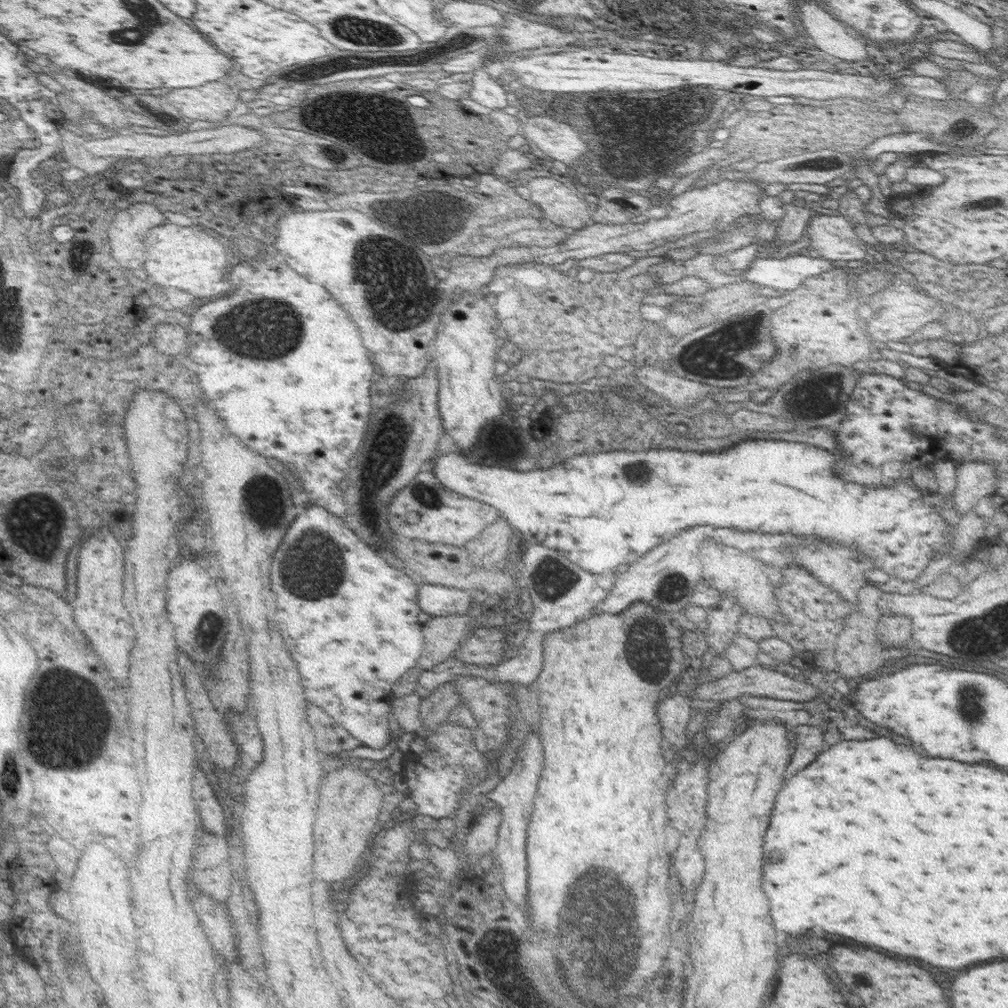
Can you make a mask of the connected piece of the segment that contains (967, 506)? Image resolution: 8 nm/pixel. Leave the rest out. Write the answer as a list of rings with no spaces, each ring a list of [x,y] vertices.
[[[969,460],[957,467],[956,476],[957,487],[951,500],[962,514],[972,510],[982,496],[992,495],[996,490],[996,469],[989,462]]]

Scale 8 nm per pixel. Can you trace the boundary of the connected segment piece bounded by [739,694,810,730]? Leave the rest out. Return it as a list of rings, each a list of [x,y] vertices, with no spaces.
[[[748,694],[746,698],[740,698],[739,701],[744,707],[754,712],[754,716],[759,722],[780,720],[791,730],[799,725],[795,715],[796,711],[803,710],[810,713],[803,703],[793,700],[778,700],[777,698]]]

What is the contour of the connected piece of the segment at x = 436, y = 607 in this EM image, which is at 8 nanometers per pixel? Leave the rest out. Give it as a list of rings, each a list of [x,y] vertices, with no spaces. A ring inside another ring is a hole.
[[[422,583],[416,592],[422,611],[433,616],[465,614],[472,604],[472,592],[455,587]]]

